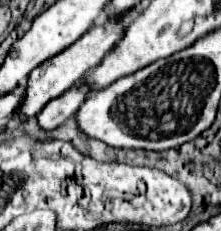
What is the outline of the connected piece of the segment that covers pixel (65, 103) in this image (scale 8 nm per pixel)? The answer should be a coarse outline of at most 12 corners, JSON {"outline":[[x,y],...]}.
{"outline":[[73,86],[37,116],[43,130],[61,126],[87,96],[85,86]]}

